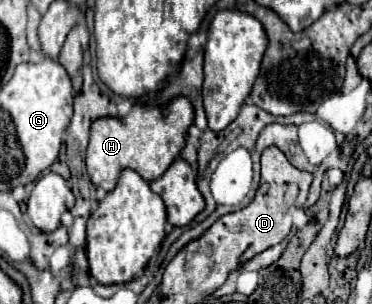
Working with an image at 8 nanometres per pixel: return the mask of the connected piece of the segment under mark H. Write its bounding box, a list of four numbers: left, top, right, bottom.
[87,97,195,191]

